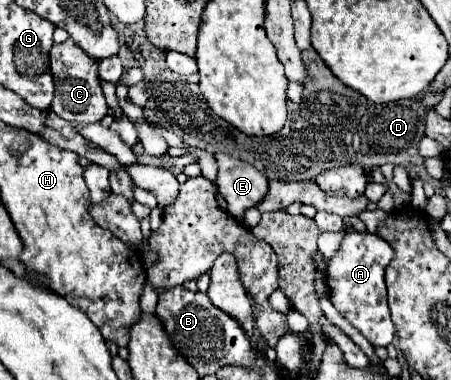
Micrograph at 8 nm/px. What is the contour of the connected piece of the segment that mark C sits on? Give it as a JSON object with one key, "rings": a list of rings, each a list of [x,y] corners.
{"rings":[[[66,40],[64,44],[54,44],[50,48],[50,72],[56,84],[52,110],[74,126],[86,126],[86,124],[100,122],[108,114],[108,106],[106,106],[104,94],[100,88],[96,64],[98,62],[88,58],[84,50],[78,48],[72,40]]]}

